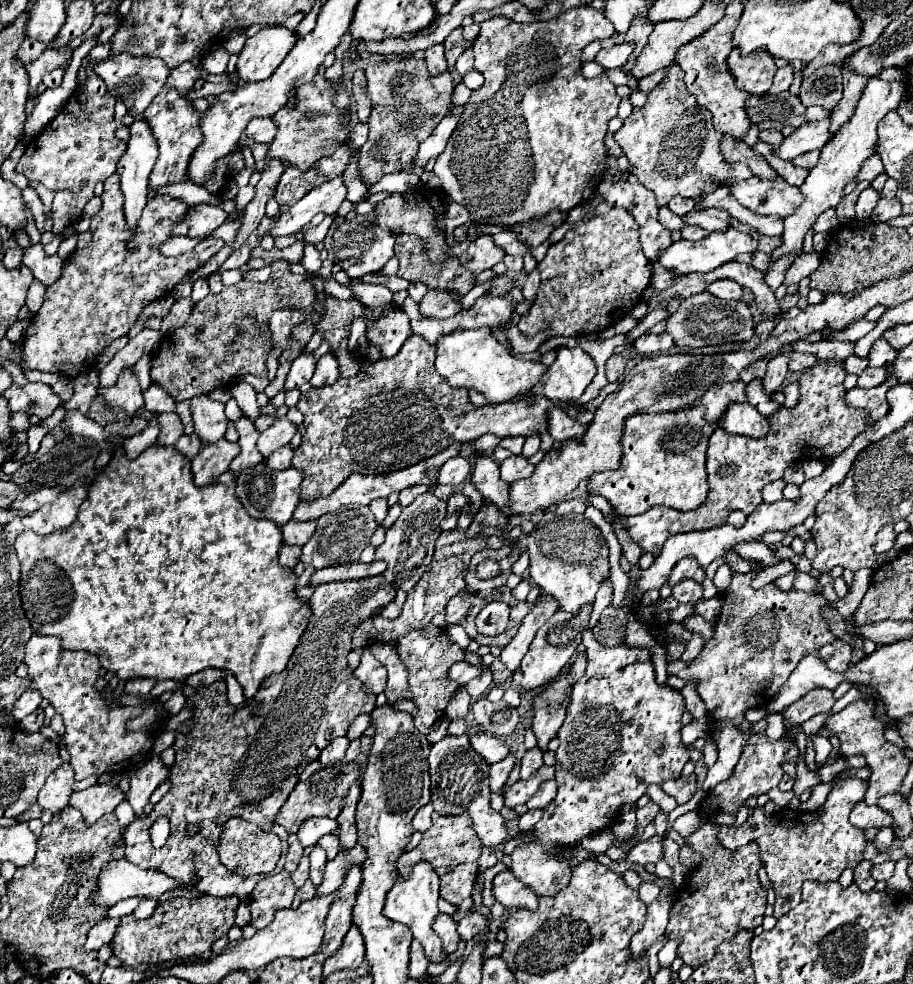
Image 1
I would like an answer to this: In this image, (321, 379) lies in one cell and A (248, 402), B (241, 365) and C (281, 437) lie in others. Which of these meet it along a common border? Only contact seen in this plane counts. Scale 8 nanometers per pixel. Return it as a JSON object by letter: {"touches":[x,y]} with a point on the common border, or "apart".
{"A":"apart","B":"apart","C":"apart"}

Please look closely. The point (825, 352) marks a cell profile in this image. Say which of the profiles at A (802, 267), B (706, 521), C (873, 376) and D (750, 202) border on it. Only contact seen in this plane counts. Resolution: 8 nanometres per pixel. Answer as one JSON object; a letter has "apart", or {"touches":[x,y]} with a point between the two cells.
{"A":"apart","B":{"touches":[831,360]},"C":"apart","D":"apart"}

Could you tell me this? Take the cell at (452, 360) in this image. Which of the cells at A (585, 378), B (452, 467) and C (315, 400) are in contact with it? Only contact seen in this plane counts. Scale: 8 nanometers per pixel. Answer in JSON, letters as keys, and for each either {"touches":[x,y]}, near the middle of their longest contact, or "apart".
{"A":{"touches":[538,379]},"B":"apart","C":{"touches":[442,375]}}

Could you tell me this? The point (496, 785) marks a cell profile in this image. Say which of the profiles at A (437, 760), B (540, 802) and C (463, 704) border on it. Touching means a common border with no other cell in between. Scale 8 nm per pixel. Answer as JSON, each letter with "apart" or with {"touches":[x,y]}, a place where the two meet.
{"A":{"touches":[488,780]},"B":"apart","C":"apart"}

